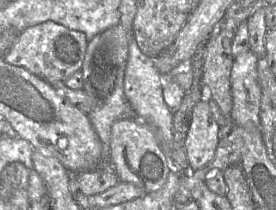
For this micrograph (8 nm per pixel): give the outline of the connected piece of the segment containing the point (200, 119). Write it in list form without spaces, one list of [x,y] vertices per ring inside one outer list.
[[[201,100],[193,109],[191,125],[185,141],[189,166],[199,170],[215,156],[222,129],[211,115],[209,100]]]

